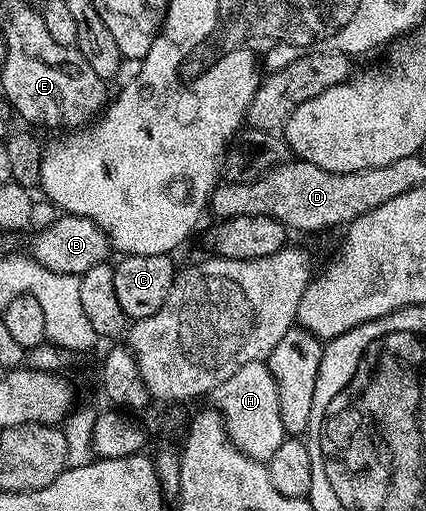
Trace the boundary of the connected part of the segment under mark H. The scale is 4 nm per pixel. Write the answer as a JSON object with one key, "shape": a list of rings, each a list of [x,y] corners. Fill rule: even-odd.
{"shape":[[[265,361],[239,367],[231,379],[219,383],[219,387],[213,390],[211,400],[212,408],[225,421],[225,430],[231,443],[251,459],[269,462],[279,443],[287,439],[283,419],[279,419],[279,391],[275,391],[275,379],[271,379],[271,371]]]}

